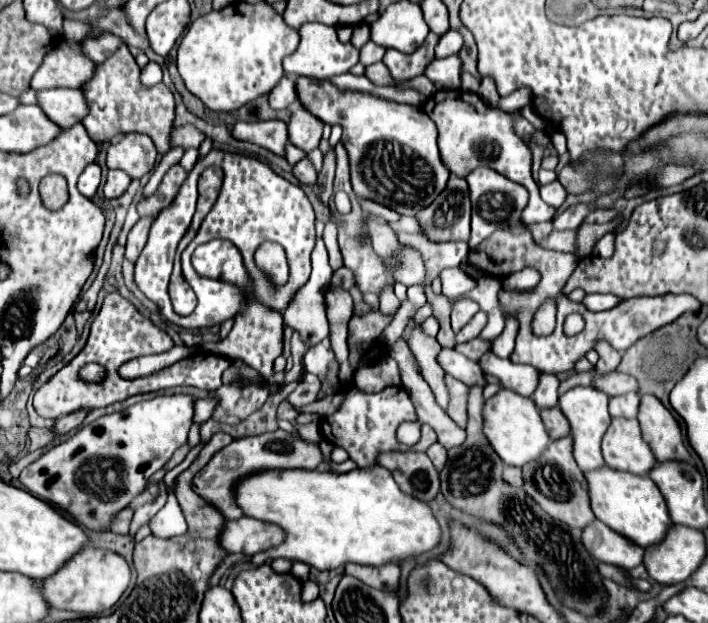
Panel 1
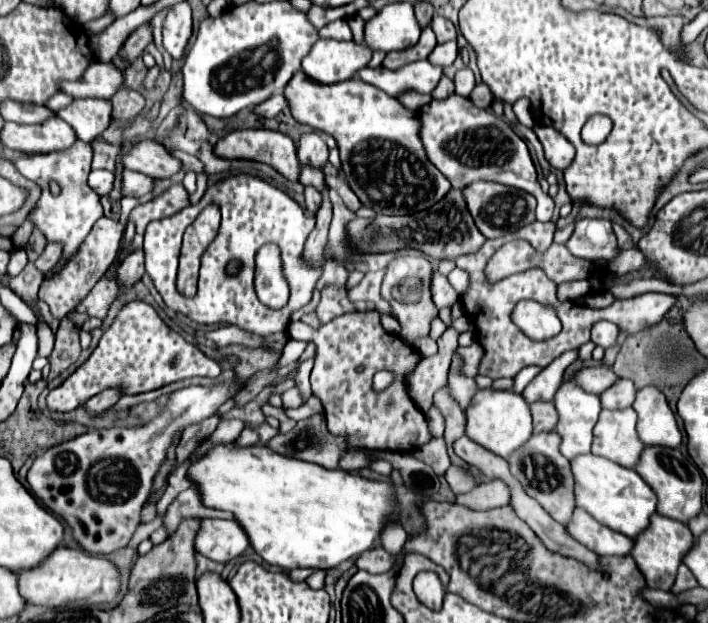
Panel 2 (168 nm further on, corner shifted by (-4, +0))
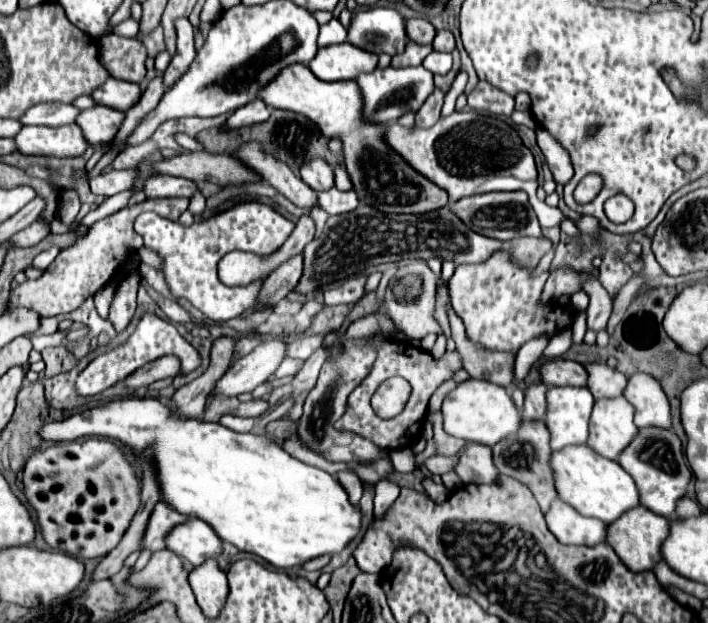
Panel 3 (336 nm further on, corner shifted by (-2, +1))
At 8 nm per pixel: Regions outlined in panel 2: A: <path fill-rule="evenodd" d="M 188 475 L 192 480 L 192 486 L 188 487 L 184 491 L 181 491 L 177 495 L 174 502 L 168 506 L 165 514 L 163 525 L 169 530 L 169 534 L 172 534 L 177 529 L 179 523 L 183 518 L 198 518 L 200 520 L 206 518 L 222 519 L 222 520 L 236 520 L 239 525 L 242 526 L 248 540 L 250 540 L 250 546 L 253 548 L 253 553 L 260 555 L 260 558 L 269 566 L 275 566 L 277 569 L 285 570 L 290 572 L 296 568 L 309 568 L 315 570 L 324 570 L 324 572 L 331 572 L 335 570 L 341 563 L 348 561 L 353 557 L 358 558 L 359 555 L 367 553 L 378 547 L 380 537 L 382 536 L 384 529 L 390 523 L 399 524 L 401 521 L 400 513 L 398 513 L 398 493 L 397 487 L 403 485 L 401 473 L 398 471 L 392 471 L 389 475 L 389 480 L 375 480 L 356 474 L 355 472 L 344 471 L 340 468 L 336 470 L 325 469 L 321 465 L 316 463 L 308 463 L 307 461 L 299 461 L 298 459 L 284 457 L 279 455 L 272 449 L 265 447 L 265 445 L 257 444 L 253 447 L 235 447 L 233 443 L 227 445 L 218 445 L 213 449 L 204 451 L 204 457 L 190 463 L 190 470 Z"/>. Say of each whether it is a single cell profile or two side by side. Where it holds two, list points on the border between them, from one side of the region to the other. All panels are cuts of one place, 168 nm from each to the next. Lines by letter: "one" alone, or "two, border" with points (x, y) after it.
A: two, border (192, 484), (197, 488), (201, 500), (206, 505), (230, 511), (234, 518)

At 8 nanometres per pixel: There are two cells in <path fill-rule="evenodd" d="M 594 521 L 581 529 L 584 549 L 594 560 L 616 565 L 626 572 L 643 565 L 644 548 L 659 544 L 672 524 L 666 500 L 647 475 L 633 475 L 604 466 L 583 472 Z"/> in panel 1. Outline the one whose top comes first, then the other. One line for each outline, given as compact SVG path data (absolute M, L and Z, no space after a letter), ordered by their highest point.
M604 466L583 472L588 488L590 508L595 519L636 545L647 548L659 544L666 530L672 524L668 515L666 500L656 483L647 475L633 475Z
M595 519L581 529L584 549L594 560L616 565L626 572L643 565L644 548Z

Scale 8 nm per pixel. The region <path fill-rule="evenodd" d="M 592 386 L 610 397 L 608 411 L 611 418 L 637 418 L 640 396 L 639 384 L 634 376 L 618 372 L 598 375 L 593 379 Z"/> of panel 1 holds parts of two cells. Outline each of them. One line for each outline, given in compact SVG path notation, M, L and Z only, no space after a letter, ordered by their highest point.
M616 370L605 375L598 375L593 379L592 386L609 397L613 397L628 392L637 392L639 384L634 376Z
M637 391L610 397L608 402L608 411L610 412L611 418L637 418L638 406L640 405L640 396L641 394Z

